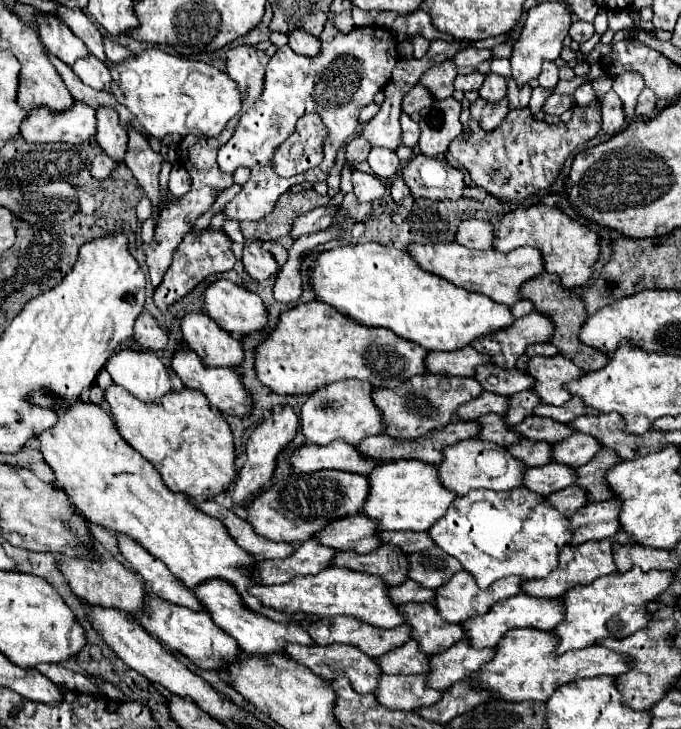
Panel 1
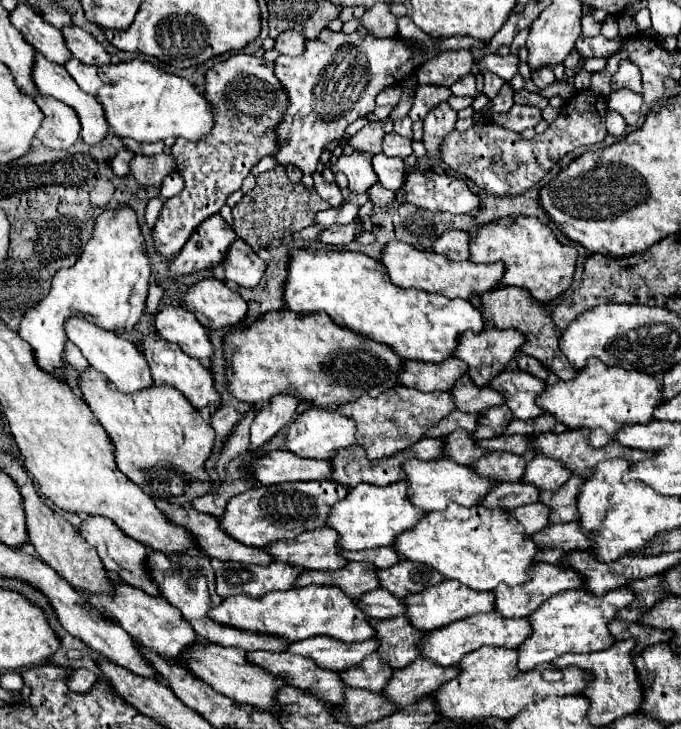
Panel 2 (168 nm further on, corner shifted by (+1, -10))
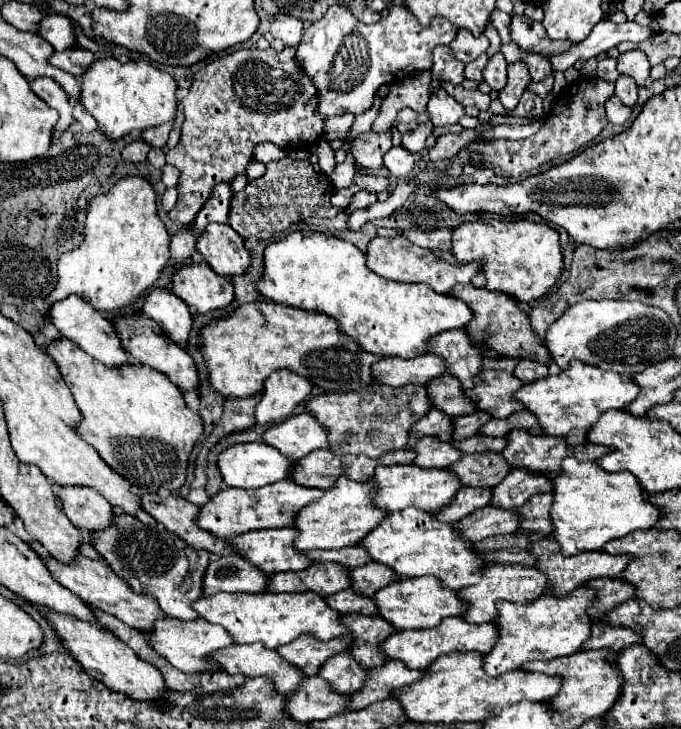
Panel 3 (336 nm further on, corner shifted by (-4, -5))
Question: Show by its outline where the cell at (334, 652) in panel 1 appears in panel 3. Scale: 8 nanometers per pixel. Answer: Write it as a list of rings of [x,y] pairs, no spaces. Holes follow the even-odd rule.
[[[250,643],[250,645],[232,645],[222,651],[216,651],[212,657],[222,671],[234,675],[242,673],[248,677],[266,675],[274,681],[274,687],[278,693],[290,697],[304,681],[306,675],[298,671],[298,667],[290,667],[276,649],[262,647],[262,643]]]

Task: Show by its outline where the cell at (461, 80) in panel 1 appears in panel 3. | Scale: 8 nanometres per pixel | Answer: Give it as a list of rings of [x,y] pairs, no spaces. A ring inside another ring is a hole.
[[[480,55],[476,61],[472,61],[472,63],[466,65],[466,69],[464,69],[464,77],[470,79],[470,81],[480,83],[480,81],[482,81],[482,69],[484,69],[486,63],[488,63],[488,57],[486,57],[486,55]]]

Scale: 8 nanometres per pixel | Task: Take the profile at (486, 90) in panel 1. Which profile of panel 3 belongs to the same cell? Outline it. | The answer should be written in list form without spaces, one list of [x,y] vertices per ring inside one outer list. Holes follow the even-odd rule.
[[[502,53],[494,55],[488,65],[484,67],[484,81],[494,89],[494,91],[500,91],[504,85],[506,85],[506,59]]]

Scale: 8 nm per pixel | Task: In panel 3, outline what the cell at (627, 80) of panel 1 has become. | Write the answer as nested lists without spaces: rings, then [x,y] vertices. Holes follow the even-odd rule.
[[[626,51],[618,57],[618,73],[630,75],[638,83],[638,87],[644,87],[650,77],[650,63],[646,59],[646,53],[642,51]]]

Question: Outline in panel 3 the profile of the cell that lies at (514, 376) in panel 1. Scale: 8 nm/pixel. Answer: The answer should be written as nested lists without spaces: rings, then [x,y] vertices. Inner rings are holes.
[[[444,373],[438,379],[430,381],[426,385],[426,389],[430,393],[432,405],[452,417],[470,415],[474,411],[474,401],[470,397],[466,397],[458,379],[454,379],[454,375],[450,375],[450,373]]]

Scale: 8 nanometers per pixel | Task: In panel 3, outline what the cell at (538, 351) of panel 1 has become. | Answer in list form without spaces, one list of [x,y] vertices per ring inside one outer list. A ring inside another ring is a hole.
[[[520,359],[520,363],[514,369],[514,375],[518,379],[522,379],[524,383],[538,381],[538,379],[542,379],[542,377],[548,375],[548,365],[542,365],[542,363],[532,361],[532,359]]]

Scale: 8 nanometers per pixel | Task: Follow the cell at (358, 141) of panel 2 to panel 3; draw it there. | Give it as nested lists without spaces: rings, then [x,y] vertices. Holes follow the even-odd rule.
[[[430,71],[414,73],[398,83],[390,85],[390,93],[386,95],[376,121],[372,123],[372,131],[390,131],[396,121],[396,113],[400,109],[411,108],[418,113],[426,111],[428,103],[428,87],[430,87]],[[418,75],[418,77],[416,77]]]

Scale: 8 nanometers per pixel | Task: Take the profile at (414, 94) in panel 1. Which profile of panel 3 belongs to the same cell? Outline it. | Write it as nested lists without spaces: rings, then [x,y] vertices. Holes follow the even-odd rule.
[[[442,45],[434,49],[434,65],[430,73],[434,75],[430,83],[430,93],[434,93],[442,87],[442,83],[460,85],[464,81],[464,63],[450,55],[450,47]]]

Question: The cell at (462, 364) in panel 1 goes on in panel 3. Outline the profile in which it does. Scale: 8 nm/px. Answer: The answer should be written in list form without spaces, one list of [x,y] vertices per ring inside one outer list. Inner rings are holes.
[[[426,353],[414,359],[402,357],[384,357],[374,363],[374,377],[392,387],[402,387],[408,383],[426,385],[430,379],[446,373],[446,361],[434,353]]]

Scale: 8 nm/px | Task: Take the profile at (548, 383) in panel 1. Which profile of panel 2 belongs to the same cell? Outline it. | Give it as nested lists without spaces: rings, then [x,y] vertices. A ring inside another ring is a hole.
[[[505,370],[497,376],[497,390],[505,396],[505,404],[513,412],[513,418],[531,420],[541,414],[535,404],[535,398],[545,390],[545,382],[535,376],[527,376],[521,370]]]

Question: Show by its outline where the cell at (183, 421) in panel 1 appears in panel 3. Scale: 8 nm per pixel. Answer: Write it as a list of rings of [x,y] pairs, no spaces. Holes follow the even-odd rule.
[[[68,339],[52,343],[48,355],[56,361],[62,377],[74,393],[82,411],[78,435],[86,439],[102,459],[130,483],[154,493],[178,493],[186,483],[188,457],[204,435],[204,421],[188,409],[182,391],[162,375],[144,365],[110,369]]]

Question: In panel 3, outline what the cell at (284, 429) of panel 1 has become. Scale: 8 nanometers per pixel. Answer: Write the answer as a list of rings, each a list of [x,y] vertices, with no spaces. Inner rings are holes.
[[[274,371],[266,379],[262,401],[256,405],[256,423],[282,423],[286,421],[296,405],[304,401],[312,391],[312,385],[292,371]]]

